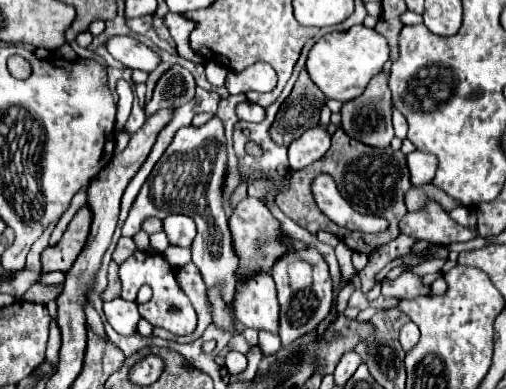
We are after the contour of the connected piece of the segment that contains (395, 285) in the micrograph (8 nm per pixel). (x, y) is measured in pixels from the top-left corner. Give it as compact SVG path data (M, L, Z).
M405 272L395 280L383 278L381 292L383 292L383 296L393 296L393 298L401 298L401 300L409 300L419 294L431 294L429 286L423 286L421 278L415 276L413 272Z

